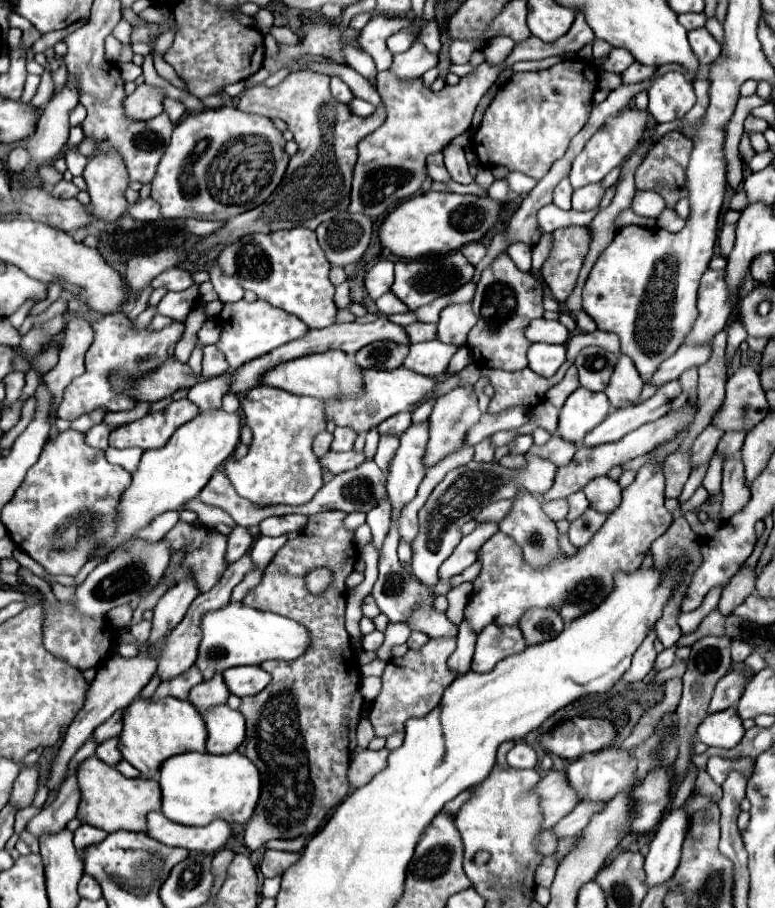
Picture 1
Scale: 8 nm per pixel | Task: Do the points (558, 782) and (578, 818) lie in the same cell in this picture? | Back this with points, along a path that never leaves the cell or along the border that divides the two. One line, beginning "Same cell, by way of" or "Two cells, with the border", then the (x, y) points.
Two cells, with the border (554, 828), (554, 826), (561, 819), (563, 819), (563, 817), (566, 817), (569, 813), (571, 813), (571, 811), (573, 811), (573, 809), (582, 800)

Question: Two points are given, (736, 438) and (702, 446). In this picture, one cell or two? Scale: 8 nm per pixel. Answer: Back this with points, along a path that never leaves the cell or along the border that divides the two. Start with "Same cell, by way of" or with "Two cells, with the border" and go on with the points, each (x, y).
Two cells, with the border (716, 452), (716, 450), (718, 449), (719, 441), (721, 440), (721, 437), (723, 437), (724, 432)

